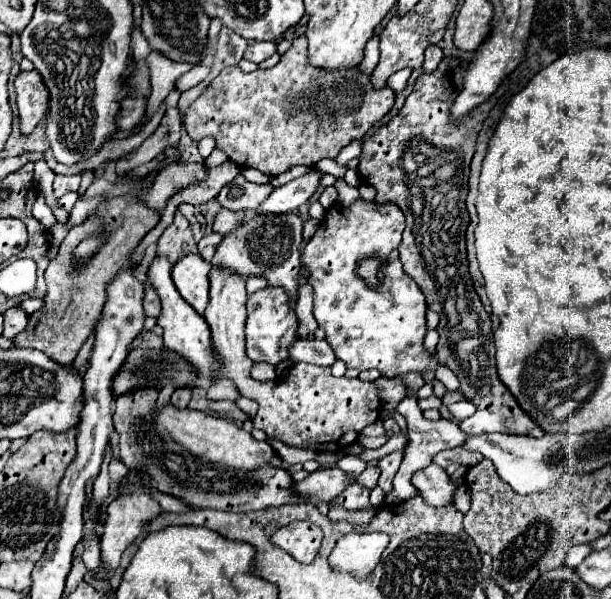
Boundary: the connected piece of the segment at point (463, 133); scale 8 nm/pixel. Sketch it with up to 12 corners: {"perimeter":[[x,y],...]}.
{"perimeter":[[444,58],[364,140],[358,174],[406,216],[400,262],[440,316],[468,434],[544,436],[500,382],[468,274],[476,136]]}

